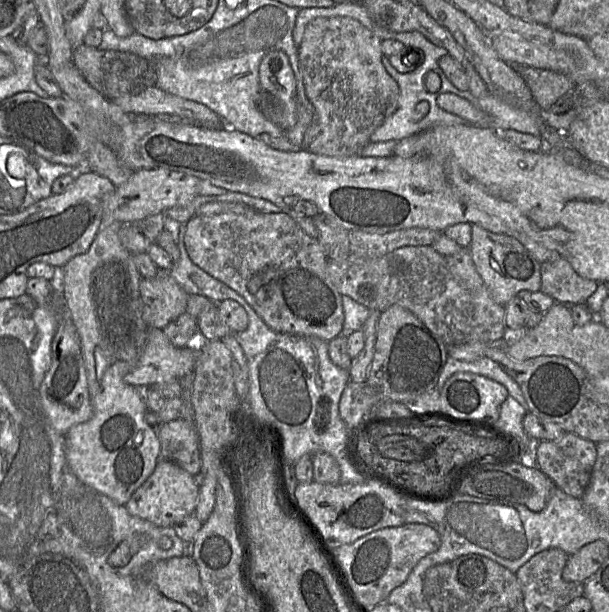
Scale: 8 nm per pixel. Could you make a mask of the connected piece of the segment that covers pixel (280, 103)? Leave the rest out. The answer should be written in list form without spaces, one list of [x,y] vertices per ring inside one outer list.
[[[283,51],[267,53],[259,66],[257,108],[282,131],[297,121],[297,82]]]

